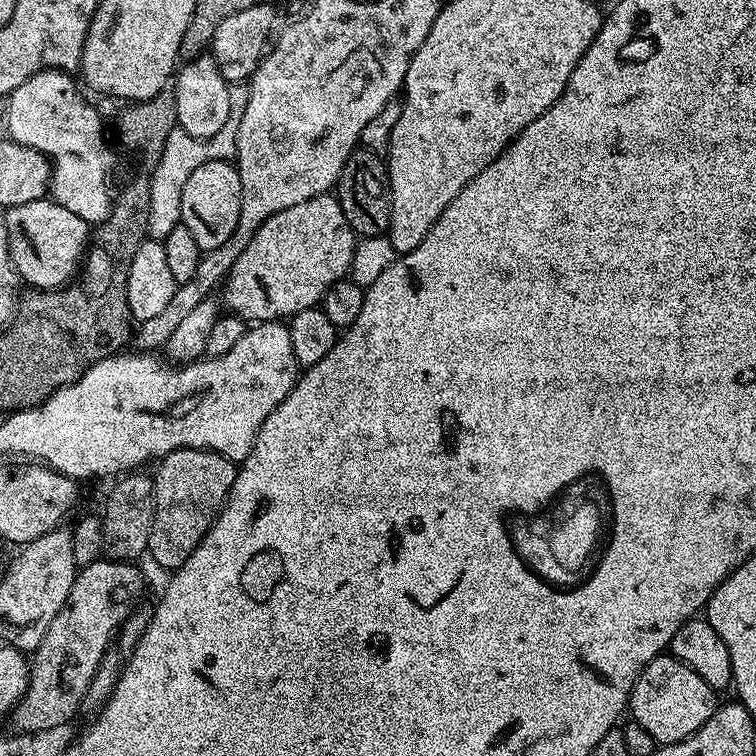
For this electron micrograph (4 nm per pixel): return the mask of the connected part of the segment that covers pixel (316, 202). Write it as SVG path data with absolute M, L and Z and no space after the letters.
M335 195L315 196L306 202L298 202L298 206L278 210L278 214L266 218L266 222L258 226L246 250L242 250L242 254L224 277L223 307L245 322L276 322L281 318L294 317L307 308L317 307L326 290L330 290L334 282L349 275L357 243L358 237L352 231L350 222L346 222L346 214L342 214L342 206Z

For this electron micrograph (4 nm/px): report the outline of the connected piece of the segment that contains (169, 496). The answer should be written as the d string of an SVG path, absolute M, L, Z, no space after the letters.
M179 448L159 461L152 482L152 533L147 555L160 568L175 570L194 554L228 500L237 465L205 448Z

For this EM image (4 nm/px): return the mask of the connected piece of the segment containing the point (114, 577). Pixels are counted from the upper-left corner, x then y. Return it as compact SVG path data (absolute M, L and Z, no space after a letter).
M101 558L94 561L90 566L79 569L76 573L76 581L74 586L70 586L70 594L66 598L66 602L62 606L62 610L58 610L58 614L54 614L54 622L50 622L50 630L46 630L46 638L42 638L42 642L36 647L36 651L31 653L30 667L28 669L28 688L24 692L24 699L12 709L10 713L11 723L16 723L15 731L17 733L31 733L31 732L46 732L57 731L62 729L64 723L71 718L72 715L81 711L81 704L83 702L83 696L86 694L87 687L90 686L91 678L94 677L95 671L98 670L99 662L102 660L102 656L107 649L109 643L111 643L114 636L117 635L118 630L123 626L124 621L131 614L134 605L141 598L140 591L144 588L144 576L136 569L131 563L122 560L110 560L107 558Z

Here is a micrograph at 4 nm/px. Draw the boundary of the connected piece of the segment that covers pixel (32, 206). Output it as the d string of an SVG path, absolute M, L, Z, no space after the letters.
M51 198L14 206L7 209L3 215L2 223L6 228L8 253L17 277L23 283L25 280L28 286L36 290L63 289L81 267L82 257L90 240L89 224L76 214L70 214L70 210L66 210Z

